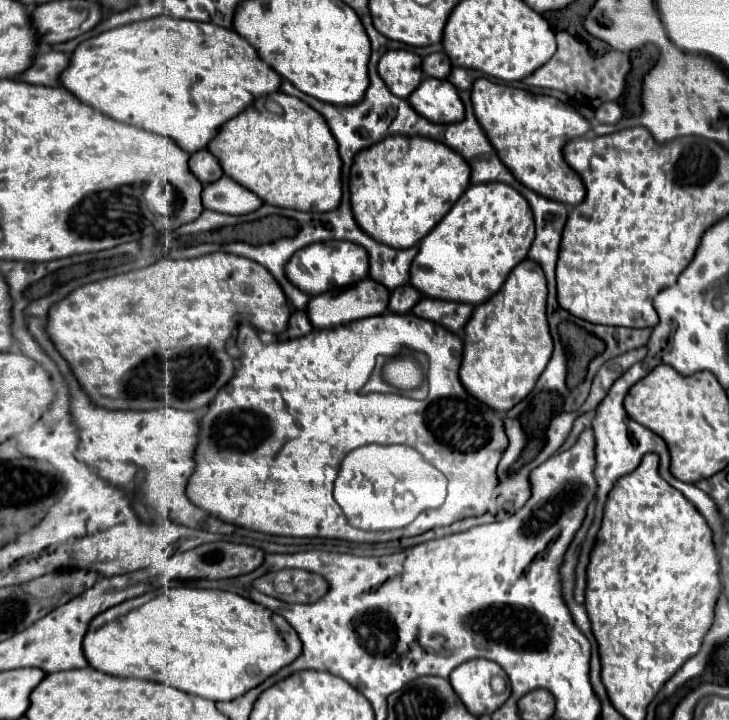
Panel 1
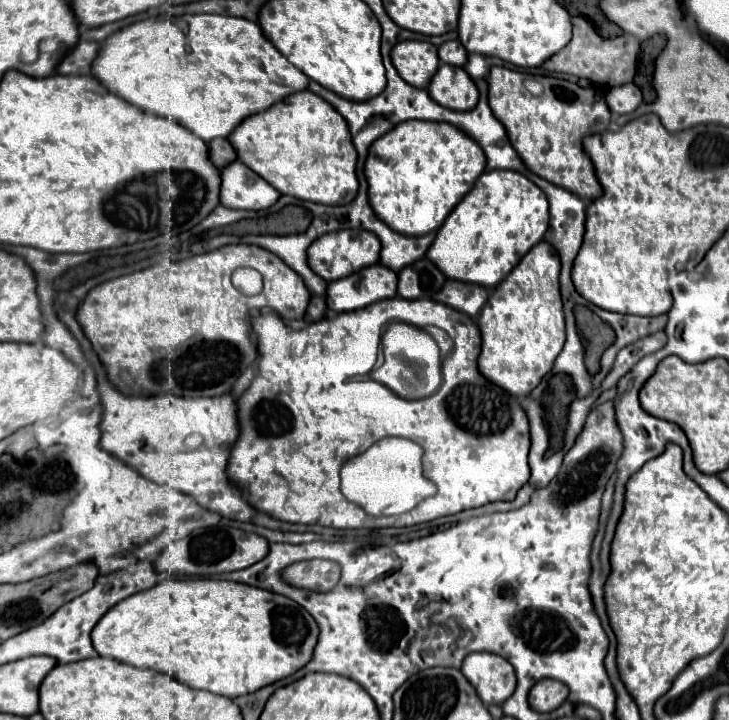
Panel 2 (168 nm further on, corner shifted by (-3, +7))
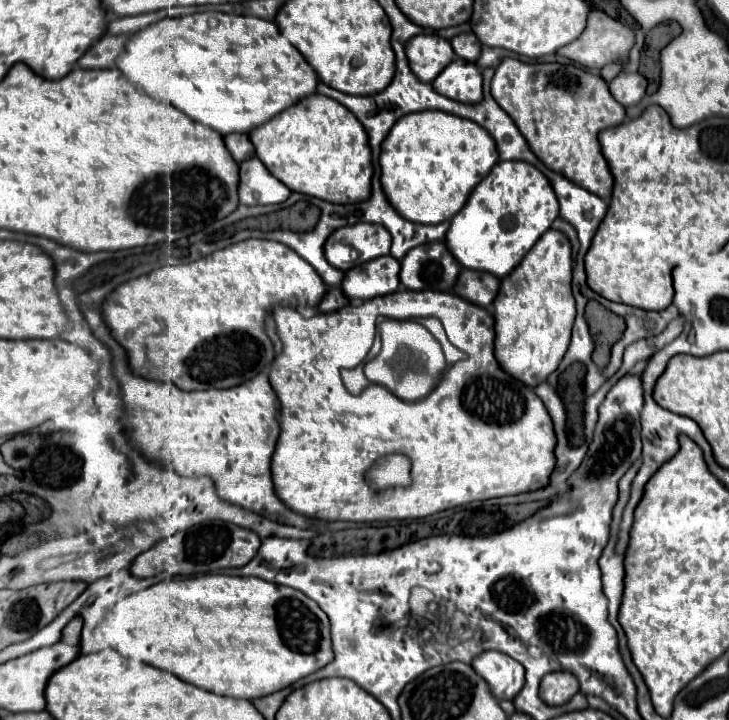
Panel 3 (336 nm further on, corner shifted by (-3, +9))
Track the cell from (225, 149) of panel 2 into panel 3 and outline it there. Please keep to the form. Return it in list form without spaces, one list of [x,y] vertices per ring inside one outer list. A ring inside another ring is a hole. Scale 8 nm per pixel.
[[[227,134],[225,144],[237,162],[243,162],[255,156],[255,148],[249,140],[249,134]]]

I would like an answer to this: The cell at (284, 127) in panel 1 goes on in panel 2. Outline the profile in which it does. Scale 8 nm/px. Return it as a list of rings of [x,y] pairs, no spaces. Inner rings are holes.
[[[309,90],[295,92],[263,112],[257,112],[245,118],[227,140],[235,146],[237,160],[249,166],[255,174],[259,174],[265,182],[269,182],[279,194],[287,194],[299,200],[309,200],[317,204],[349,204],[359,188],[355,176],[357,152],[351,142],[351,134],[343,116],[323,98],[315,96]]]

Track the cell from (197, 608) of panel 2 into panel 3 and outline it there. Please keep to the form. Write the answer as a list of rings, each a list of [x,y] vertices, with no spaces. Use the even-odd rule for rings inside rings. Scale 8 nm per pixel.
[[[205,574],[205,576],[195,576],[195,578],[169,578],[163,580],[147,590],[135,592],[133,596],[127,596],[125,600],[117,602],[115,608],[109,612],[109,616],[103,620],[101,624],[105,642],[117,650],[121,656],[125,658],[133,658],[151,666],[157,666],[161,670],[167,670],[175,676],[179,676],[183,682],[189,682],[193,686],[199,686],[203,690],[209,690],[213,694],[221,694],[221,696],[233,696],[233,698],[263,698],[269,696],[277,690],[283,690],[291,684],[295,684],[297,680],[321,670],[325,664],[329,664],[333,660],[333,646],[331,646],[331,626],[329,626],[329,618],[327,614],[319,608],[317,602],[313,602],[311,598],[307,598],[303,592],[289,588],[289,586],[277,586],[273,582],[261,580],[261,578],[239,578],[239,576],[225,576],[225,574]]]

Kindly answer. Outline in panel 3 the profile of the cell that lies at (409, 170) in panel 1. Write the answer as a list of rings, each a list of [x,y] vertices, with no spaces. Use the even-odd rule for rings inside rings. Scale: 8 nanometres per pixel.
[[[441,110],[405,114],[381,146],[381,186],[403,218],[417,224],[441,224],[465,206],[471,190],[491,172],[497,160],[493,136],[473,120]]]

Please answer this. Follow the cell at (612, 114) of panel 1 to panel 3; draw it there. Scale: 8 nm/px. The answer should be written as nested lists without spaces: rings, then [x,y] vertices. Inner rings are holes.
[[[621,72],[611,84],[609,84],[611,94],[623,104],[623,106],[633,106],[641,102],[647,90],[647,80],[641,74],[629,74]]]

